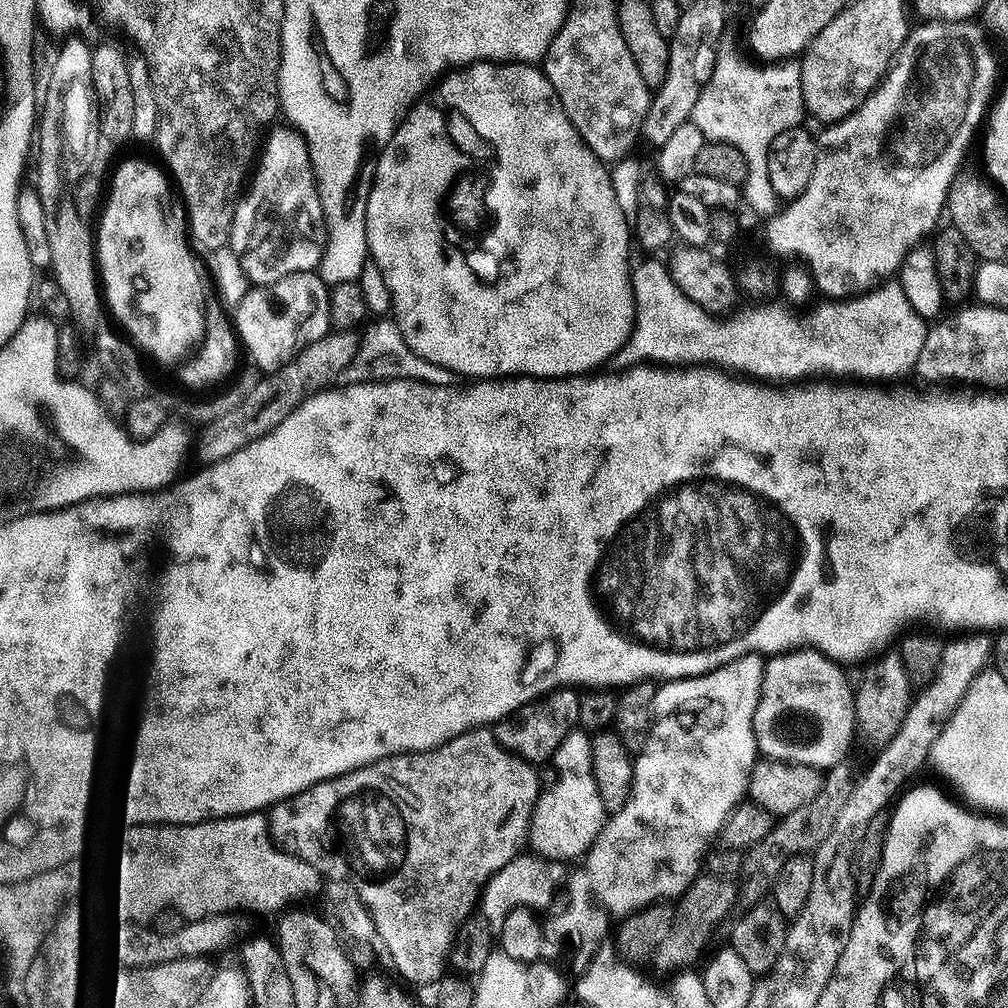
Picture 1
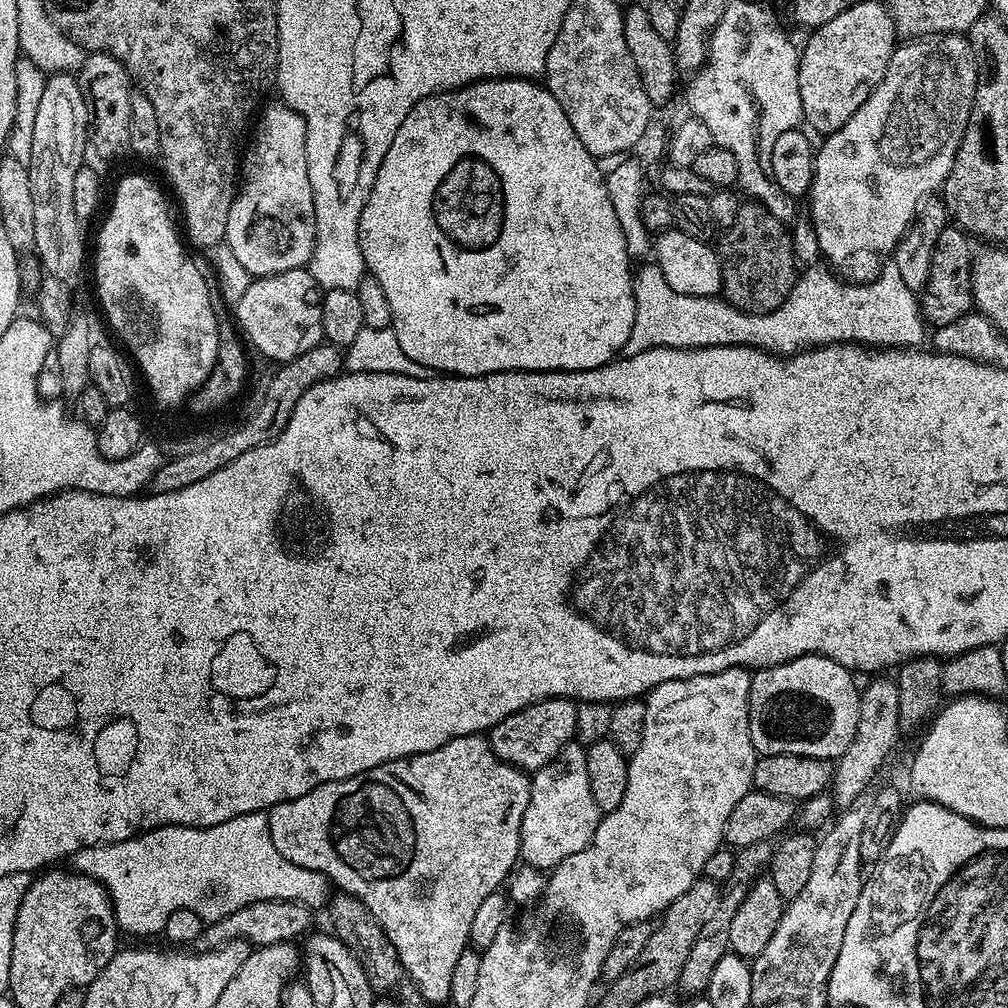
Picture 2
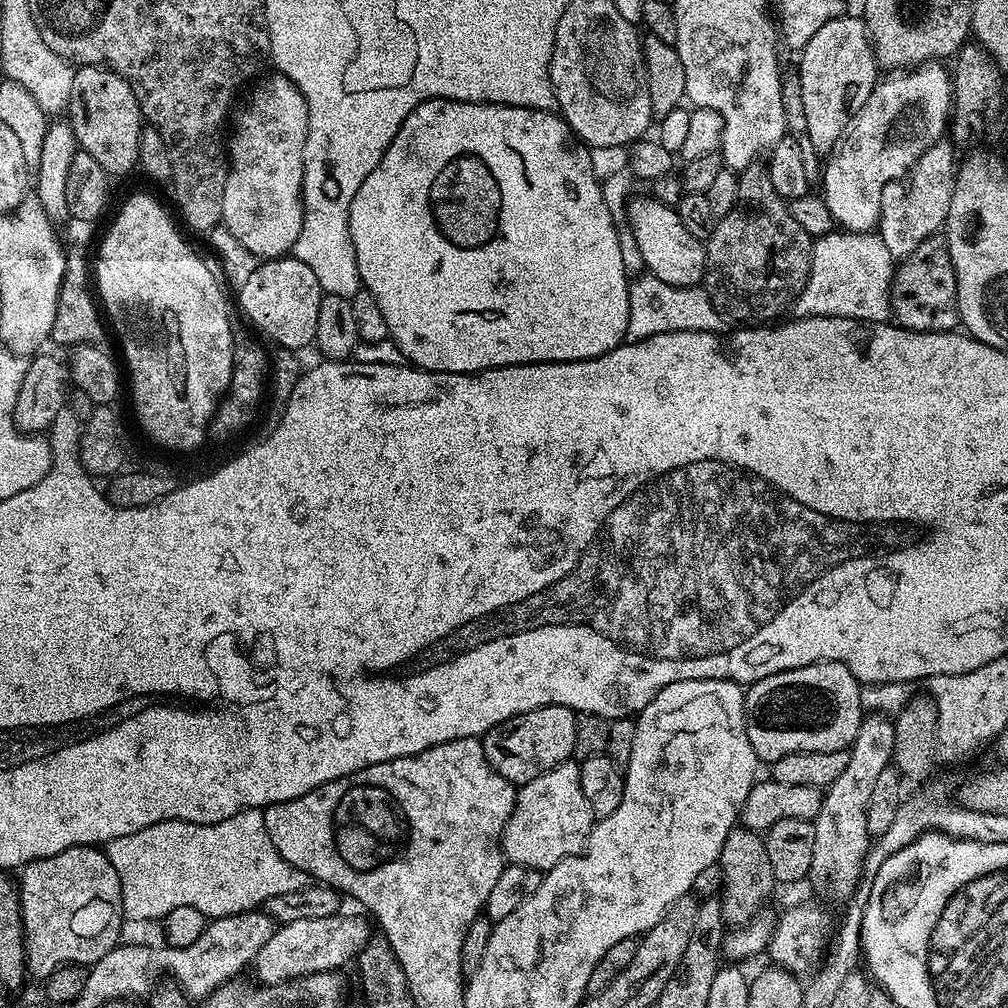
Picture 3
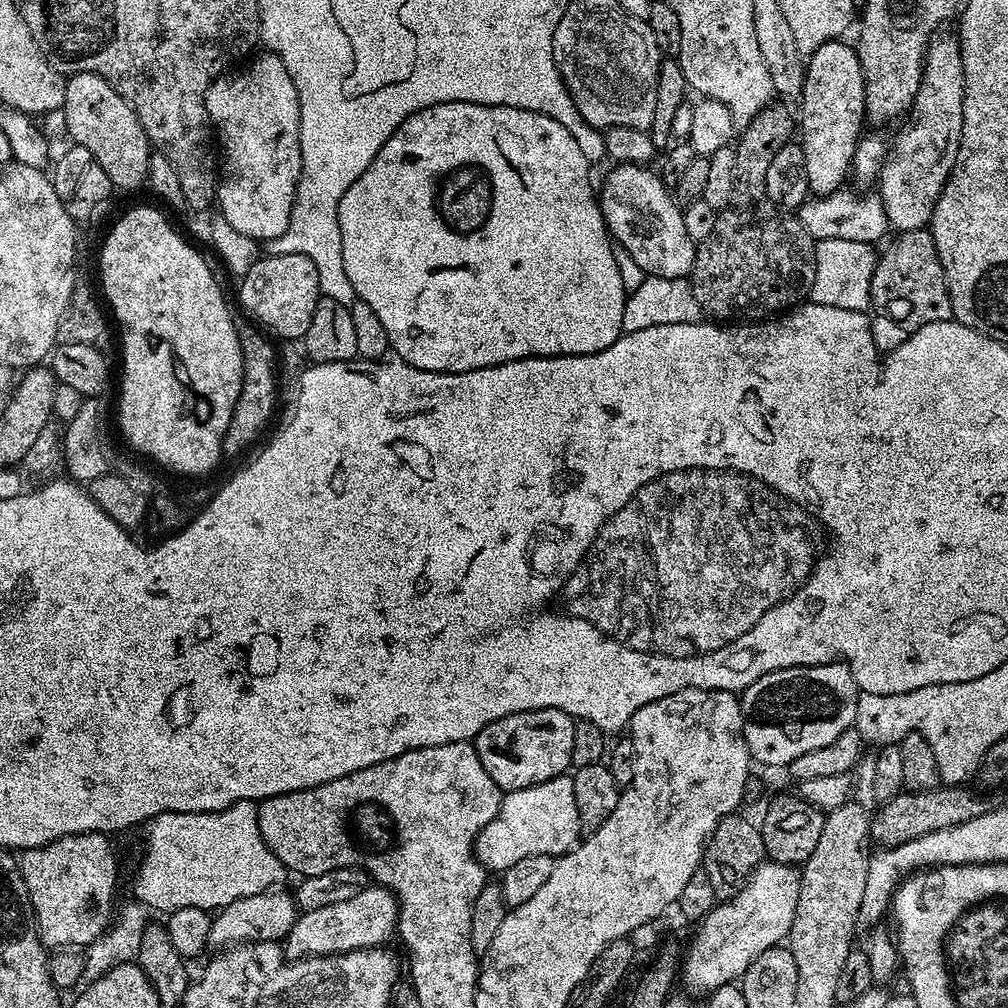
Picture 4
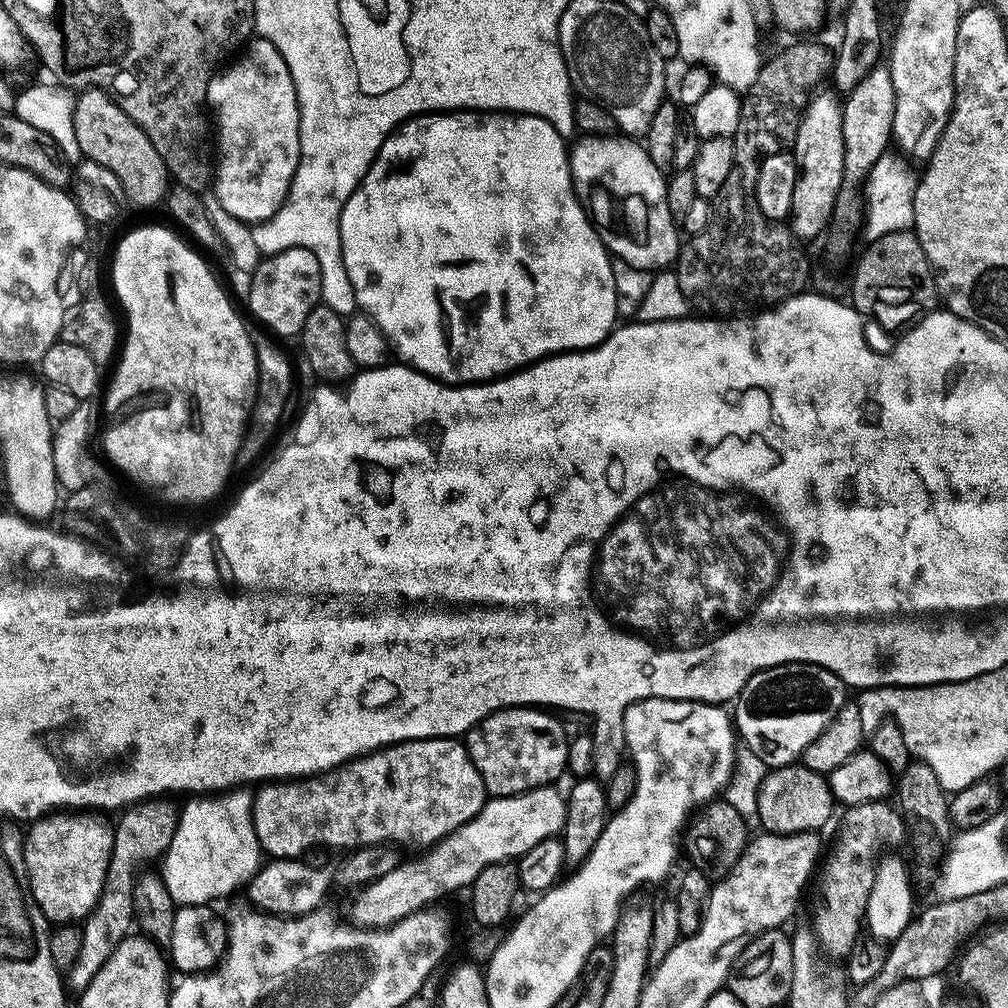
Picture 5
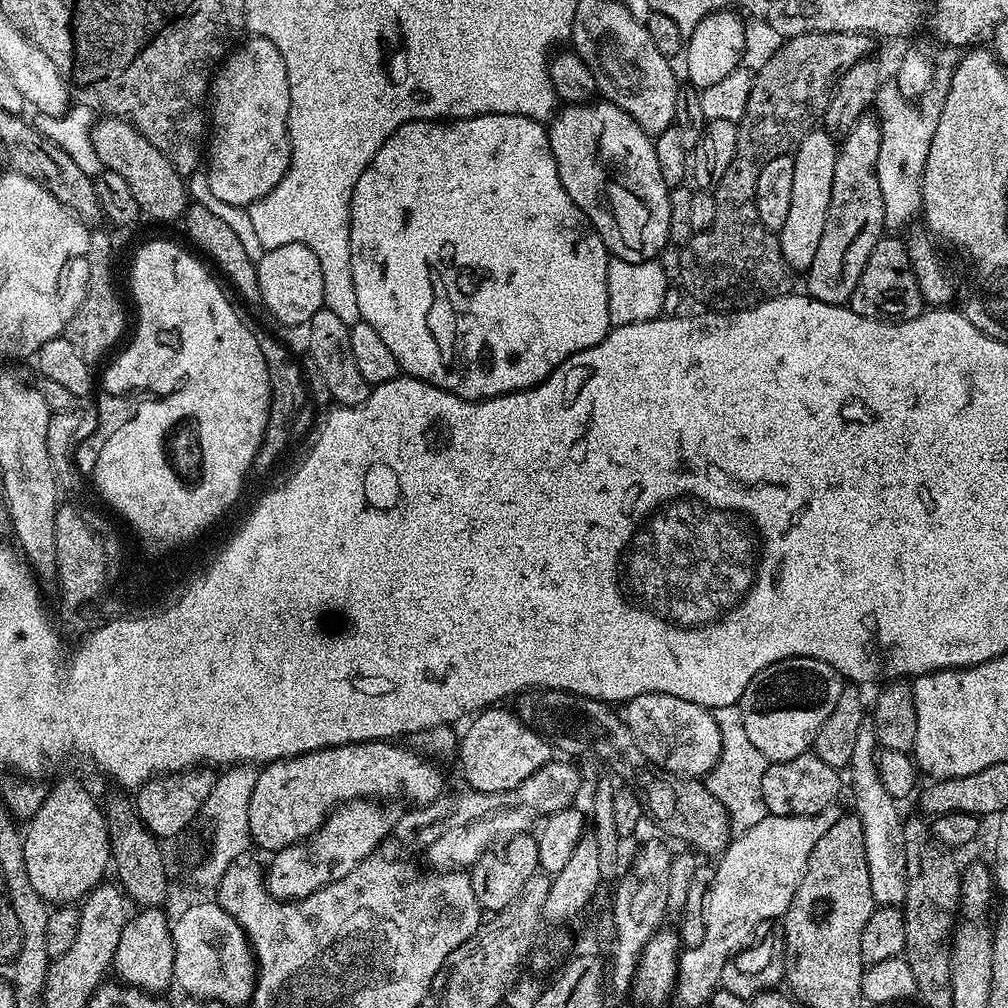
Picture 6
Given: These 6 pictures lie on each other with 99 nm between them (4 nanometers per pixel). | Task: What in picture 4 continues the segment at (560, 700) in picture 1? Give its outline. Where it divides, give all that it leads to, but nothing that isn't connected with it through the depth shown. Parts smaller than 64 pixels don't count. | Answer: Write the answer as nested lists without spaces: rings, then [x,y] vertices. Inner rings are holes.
[[[539,708],[533,712],[515,712],[492,720],[475,738],[476,753],[501,793],[529,788],[555,776],[563,776],[573,767],[571,751],[577,721],[562,710]]]

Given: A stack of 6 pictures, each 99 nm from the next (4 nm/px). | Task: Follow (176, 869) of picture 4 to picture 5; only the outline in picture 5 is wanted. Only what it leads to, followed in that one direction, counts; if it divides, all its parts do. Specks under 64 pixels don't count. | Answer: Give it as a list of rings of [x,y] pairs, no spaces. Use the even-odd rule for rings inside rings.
[[[247,787],[233,788],[189,799],[192,801],[179,809],[180,820],[158,868],[175,905],[211,905],[211,900],[241,891],[256,877],[262,867],[262,849],[254,834],[252,797]]]

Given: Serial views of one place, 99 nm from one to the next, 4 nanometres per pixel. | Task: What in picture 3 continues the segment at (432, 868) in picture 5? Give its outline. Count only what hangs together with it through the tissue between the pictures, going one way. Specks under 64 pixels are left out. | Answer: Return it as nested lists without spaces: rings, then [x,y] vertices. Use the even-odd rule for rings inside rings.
[[[575,759],[563,760],[554,770],[546,770],[538,778],[519,785],[516,794],[516,805],[504,827],[504,836],[500,847],[504,849],[504,859],[510,864],[521,864],[547,870],[562,862],[567,856],[578,856],[588,847],[588,835],[594,827],[594,817],[586,794],[582,794],[580,766]],[[337,914],[330,918],[302,918],[298,922],[279,925],[276,933],[258,950],[254,961],[261,985],[286,984],[303,976],[343,969],[343,964],[355,961],[370,938],[365,917]]]

